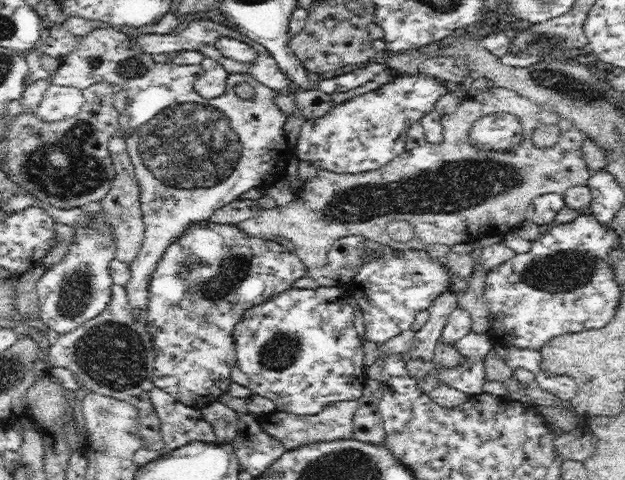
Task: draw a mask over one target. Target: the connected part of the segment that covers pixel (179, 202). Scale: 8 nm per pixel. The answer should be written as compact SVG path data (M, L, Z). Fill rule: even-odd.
M103 28L93 30L86 34L86 36L82 36L78 49L68 57L62 58L59 68L50 75L50 84L55 84L56 86L72 86L74 88L79 88L81 91L101 80L108 81L114 84L115 87L122 86L128 89L128 102L124 113L130 118L130 129L124 136L126 138L127 151L129 152L131 163L135 168L134 174L141 190L139 197L145 224L142 246L140 247L138 254L134 257L134 260L129 262L132 277L125 286L128 291L128 299L131 300L131 303L135 305L136 308L146 306L148 302L148 287L150 286L150 281L152 280L154 272L156 272L156 268L158 268L158 264L160 264L160 260L163 259L164 252L166 252L167 248L170 247L171 244L174 244L176 240L187 231L187 228L190 227L191 224L205 221L215 210L222 208L222 206L226 206L231 200L236 199L237 196L240 196L243 192L249 191L251 188L259 188L260 190L266 191L269 187L272 187L275 183L284 178L288 161L292 155L292 148L288 146L285 132L282 132L282 124L284 124L284 122L286 123L287 119L286 114L284 114L284 112L280 110L280 106L276 104L276 94L278 93L278 90L272 90L272 88L268 88L268 86L263 86L261 82L254 80L249 74L227 73L224 92L215 100L206 100L205 98L202 98L194 88L196 79L199 76L202 76L203 72L204 69L201 64L176 65L171 64L170 62L158 64L154 62L152 56L142 53L142 51L136 47L132 47L130 37L113 28ZM242 82L246 82L246 84L252 86L252 90L254 90L254 96L252 96L252 98L240 98L236 93L236 86L242 84Z

